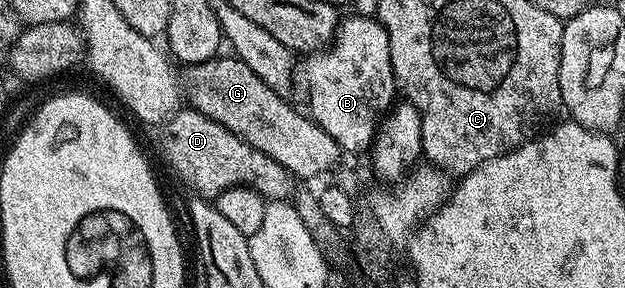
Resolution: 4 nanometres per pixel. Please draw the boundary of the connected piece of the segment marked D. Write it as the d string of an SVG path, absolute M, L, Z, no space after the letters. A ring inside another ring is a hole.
M190 107L176 109L165 122L167 129L167 153L175 169L203 195L218 195L235 185L250 185L268 202L283 203L291 192L296 192L296 178L285 167L281 167L269 155L258 153L252 145L241 140L233 131L221 123L209 119Z

